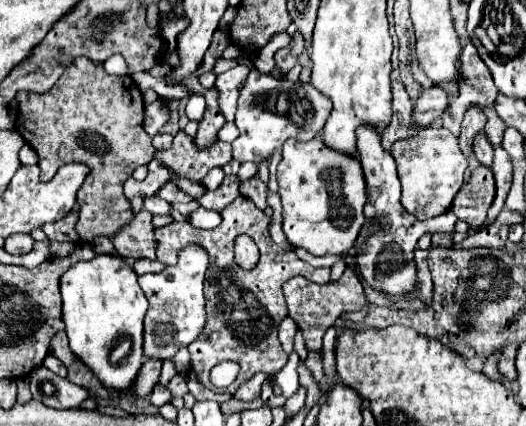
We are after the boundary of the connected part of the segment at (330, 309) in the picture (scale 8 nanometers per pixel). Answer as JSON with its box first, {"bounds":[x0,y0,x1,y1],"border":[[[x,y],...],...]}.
{"bounds":[284,268,366,352],"border":[[[346,268],[342,278],[338,282],[328,282],[328,284],[314,284],[302,276],[296,276],[284,284],[284,294],[290,310],[290,318],[296,322],[300,332],[304,334],[304,344],[308,352],[320,352],[322,350],[322,336],[324,332],[334,324],[334,320],[342,312],[354,312],[360,310],[366,304],[366,294],[352,272],[352,268]]]}

